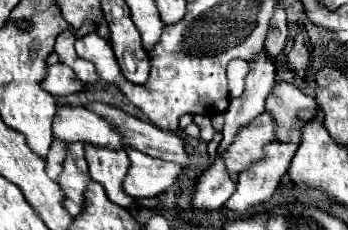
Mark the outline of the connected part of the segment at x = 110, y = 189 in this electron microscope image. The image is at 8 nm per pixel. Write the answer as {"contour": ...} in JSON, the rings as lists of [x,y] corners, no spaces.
{"contour":[[[85,144],[85,158],[91,178],[105,188],[111,202],[127,208],[129,212],[139,210],[137,200],[133,200],[123,190],[123,180],[129,170],[129,158],[125,152],[113,152],[107,148],[93,148],[91,144]]]}

